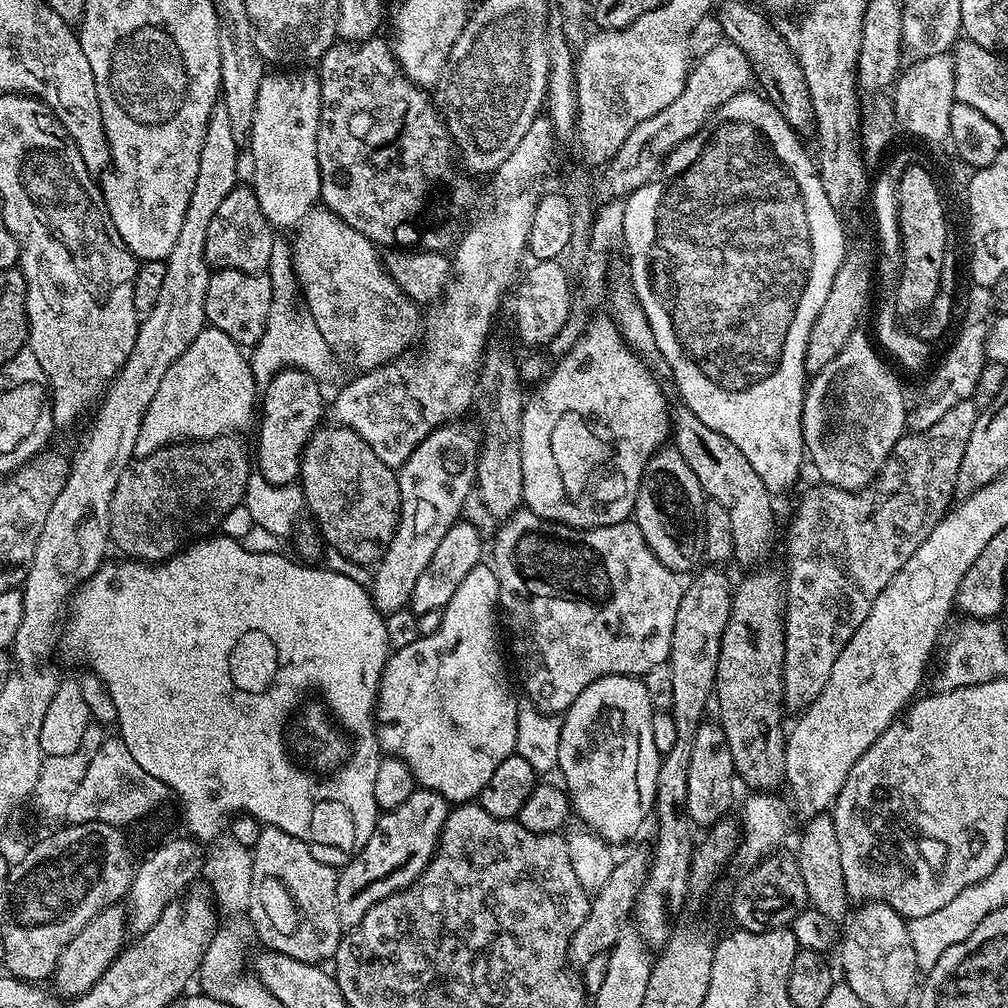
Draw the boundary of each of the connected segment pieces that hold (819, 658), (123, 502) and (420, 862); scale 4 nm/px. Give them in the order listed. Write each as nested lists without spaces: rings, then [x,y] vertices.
[[[885,464],[880,470],[879,477],[872,481],[867,488],[858,489],[854,492],[846,489],[838,489],[834,485],[821,483],[820,488],[812,488],[800,500],[800,505],[796,508],[796,513],[792,516],[792,525],[788,528],[788,572],[786,571],[786,587],[784,589],[784,692],[782,700],[785,705],[788,704],[795,710],[803,710],[816,701],[816,696],[822,694],[822,690],[826,686],[826,682],[830,678],[830,670],[834,670],[834,662],[838,662],[838,654],[842,654],[842,650],[846,646],[846,642],[850,642],[850,638],[854,638],[854,630],[858,630],[858,626],[862,626],[862,622],[866,622],[866,614],[870,614],[870,610],[874,606],[874,598],[878,598],[878,594],[882,594],[882,590],[886,590],[886,586],[890,582],[890,578],[894,578],[894,574],[898,574],[898,570],[902,570],[902,566],[906,566],[906,562],[910,558],[910,554],[914,554],[914,550],[918,550],[918,546],[922,546],[922,542],[926,542],[926,534],[930,534],[930,530],[934,530],[934,526],[944,517],[942,506],[950,506],[946,503],[946,494],[940,486],[930,486],[928,474],[924,472],[924,468],[916,466],[916,464],[894,464],[888,470]]]
[[[225,434],[216,437],[215,440],[198,440],[195,442],[177,442],[169,444],[168,447],[158,450],[149,456],[141,456],[133,459],[128,465],[128,469],[118,478],[118,486],[114,486],[114,498],[110,502],[110,540],[113,545],[116,544],[125,552],[125,557],[141,560],[144,562],[159,562],[168,559],[177,550],[183,549],[189,543],[190,538],[200,538],[205,534],[212,534],[223,525],[226,514],[234,510],[238,505],[245,503],[244,495],[248,492],[248,475],[254,472],[254,464],[250,459],[250,452],[243,448],[231,435]]]
[[[420,788],[412,792],[410,798],[402,802],[402,806],[384,812],[377,819],[374,834],[370,834],[366,846],[339,869],[336,877],[336,905],[341,929],[350,930],[358,926],[358,922],[366,918],[366,910],[370,910],[370,906],[382,902],[382,898],[390,894],[404,891],[424,873],[424,867],[431,862],[432,855],[436,852],[436,844],[440,840],[449,811],[449,801],[444,800],[442,794],[431,792],[428,788]]]

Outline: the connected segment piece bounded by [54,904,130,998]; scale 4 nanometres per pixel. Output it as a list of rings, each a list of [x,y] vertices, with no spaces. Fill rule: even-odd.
[[[111,904],[90,918],[90,922],[86,922],[86,926],[74,934],[70,946],[66,946],[60,955],[60,963],[54,973],[54,981],[60,987],[59,995],[75,998],[90,991],[94,982],[98,982],[98,978],[102,978],[102,974],[116,961],[129,936],[128,912],[120,904]]]

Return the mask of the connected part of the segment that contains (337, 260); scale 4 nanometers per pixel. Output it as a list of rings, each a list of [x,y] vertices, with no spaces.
[[[317,206],[295,229],[296,240],[291,241],[292,264],[302,300],[308,303],[307,315],[317,324],[332,350],[345,352],[360,372],[370,372],[405,355],[417,343],[422,332],[422,308],[400,289],[398,282],[384,271],[384,262],[377,245],[373,244],[354,226],[346,226],[323,206]]]

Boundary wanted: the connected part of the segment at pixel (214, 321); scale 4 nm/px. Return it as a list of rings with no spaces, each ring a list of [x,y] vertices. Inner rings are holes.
[[[217,268],[208,277],[206,286],[205,321],[222,330],[241,346],[255,346],[266,330],[270,317],[271,278],[264,272],[243,272],[233,268]]]

